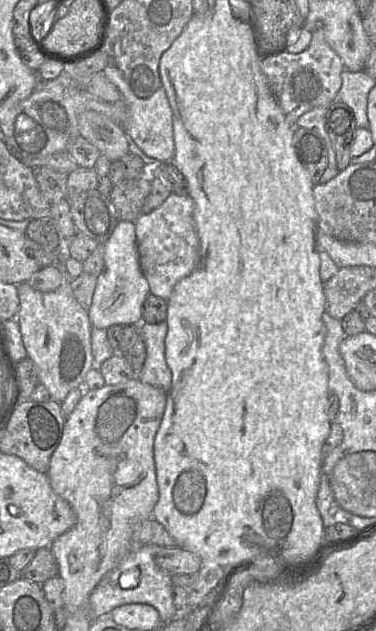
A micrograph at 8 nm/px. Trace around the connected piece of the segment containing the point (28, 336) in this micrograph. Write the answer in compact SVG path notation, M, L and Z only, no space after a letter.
M21 282L16 286L20 300L18 310L19 326L27 355L36 366L39 383L42 383L48 389L52 400L61 403L71 390L83 386L85 376L92 368L92 324L88 312L75 299L68 283L50 292L38 291L30 286L28 282Z

